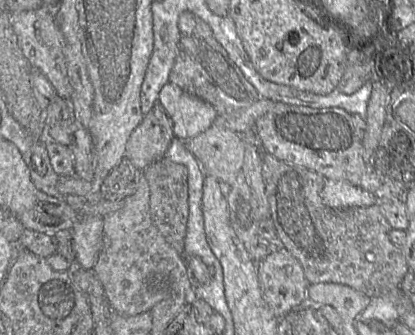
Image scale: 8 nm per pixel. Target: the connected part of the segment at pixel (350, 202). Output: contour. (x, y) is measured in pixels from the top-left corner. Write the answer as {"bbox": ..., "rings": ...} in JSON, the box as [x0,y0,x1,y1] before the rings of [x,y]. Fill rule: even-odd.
{"bbox":[321,179,378,209],"rings":[[[326,179],[321,191],[324,204],[334,209],[368,207],[378,204],[378,199],[369,191],[345,180]]]}

